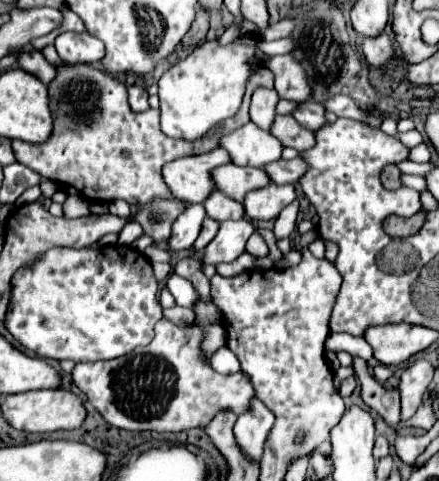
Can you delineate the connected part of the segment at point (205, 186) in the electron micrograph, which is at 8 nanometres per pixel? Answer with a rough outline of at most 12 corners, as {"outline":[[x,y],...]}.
{"outline":[[227,150],[169,162],[163,178],[179,200],[205,202],[215,190],[211,170]]}

